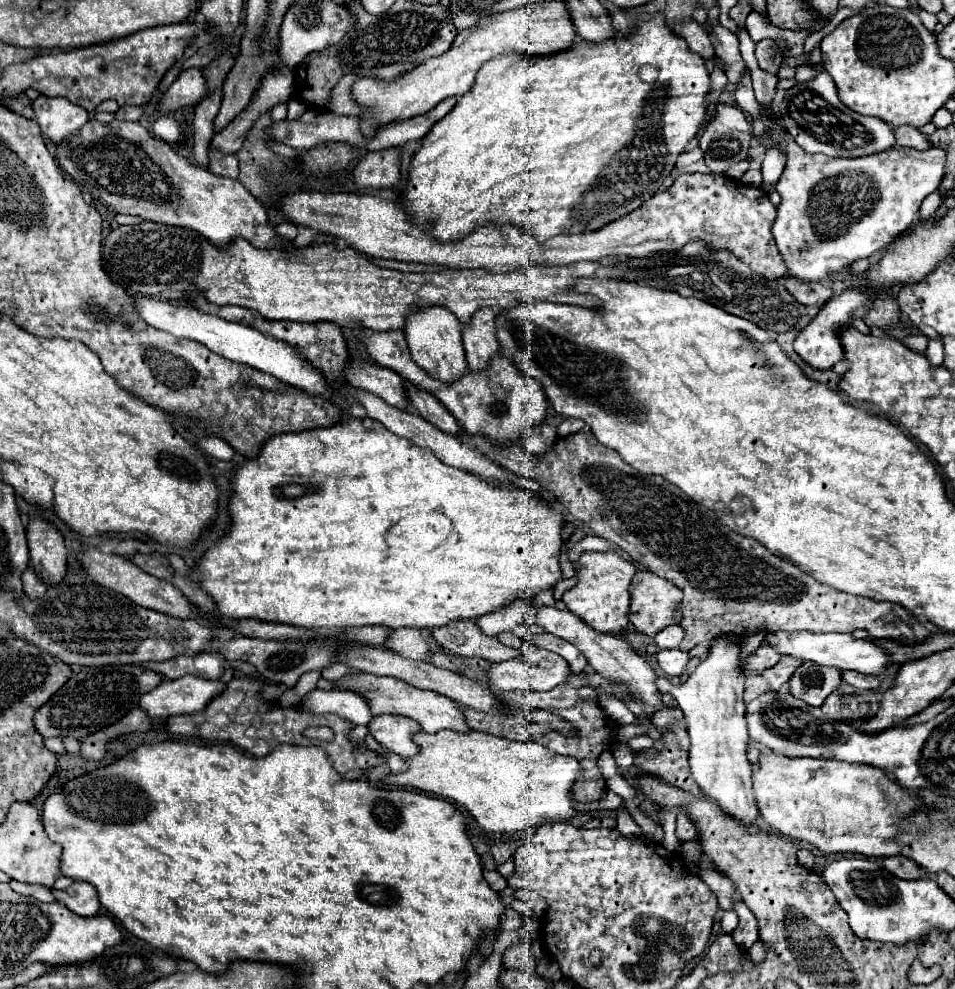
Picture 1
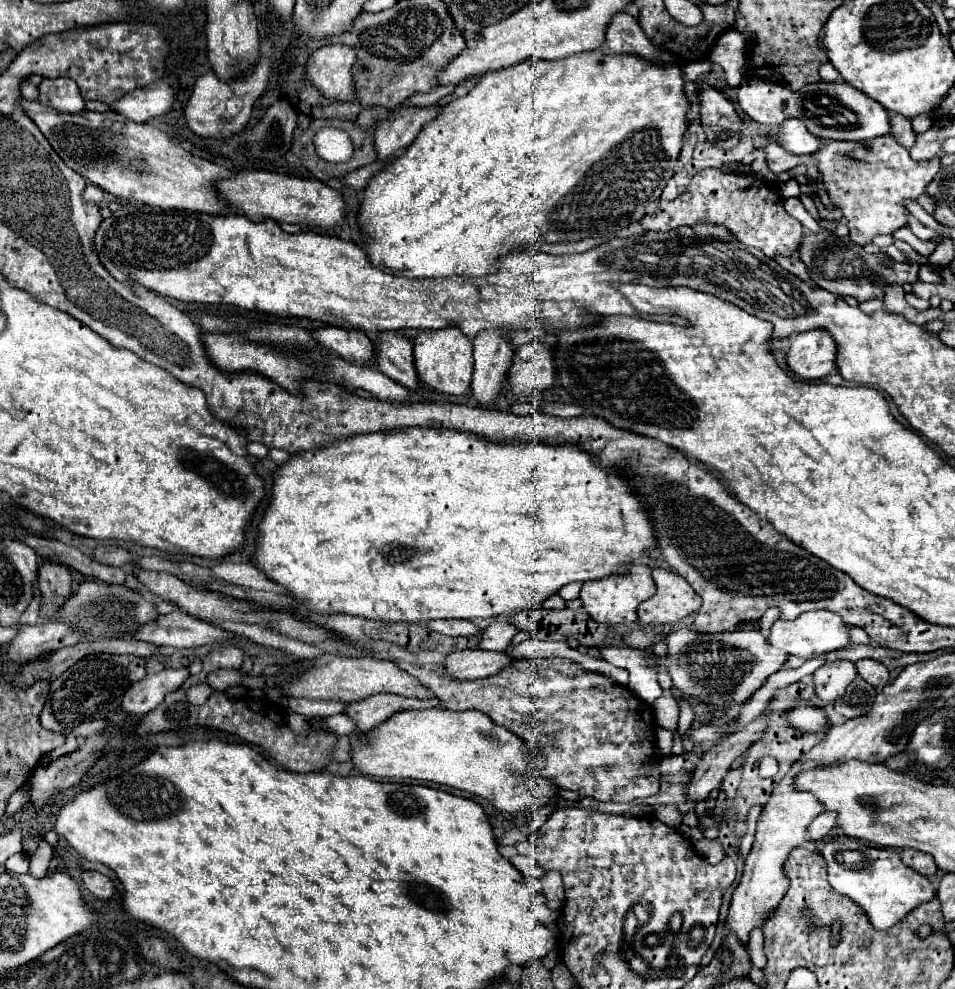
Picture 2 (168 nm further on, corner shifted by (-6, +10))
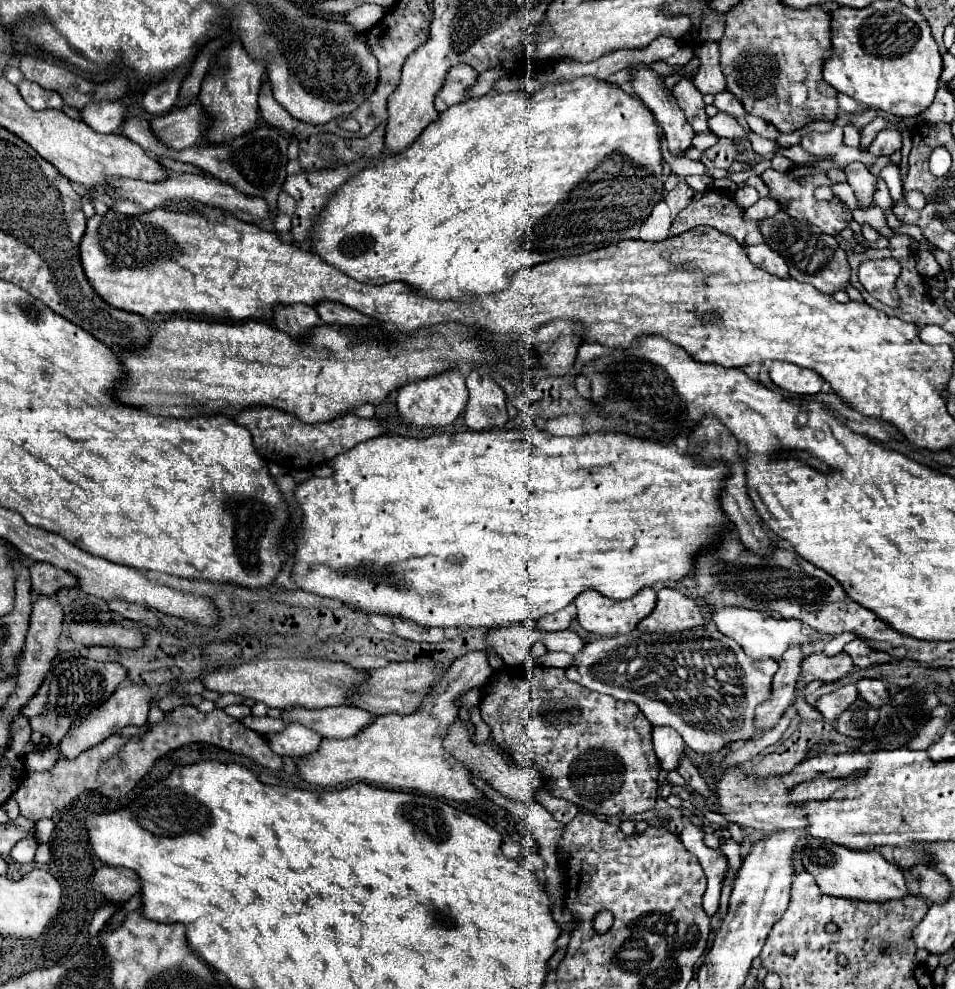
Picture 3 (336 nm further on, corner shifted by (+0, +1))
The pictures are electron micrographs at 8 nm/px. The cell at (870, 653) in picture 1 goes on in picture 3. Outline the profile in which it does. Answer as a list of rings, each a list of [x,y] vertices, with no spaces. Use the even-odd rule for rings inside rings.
[[[719,608],[713,612],[713,622],[717,624],[717,630],[725,634],[727,638],[733,638],[747,656],[751,658],[779,658],[787,646],[805,646],[809,642],[809,636],[801,630],[799,620],[775,620],[767,612],[759,610],[747,610],[747,608]]]

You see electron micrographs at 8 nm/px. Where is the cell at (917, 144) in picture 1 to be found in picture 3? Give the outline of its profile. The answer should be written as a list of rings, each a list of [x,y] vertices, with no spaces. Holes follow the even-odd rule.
[[[887,126],[877,132],[877,138],[869,146],[869,152],[875,156],[891,156],[897,150],[901,150],[901,134],[895,130],[895,126]]]

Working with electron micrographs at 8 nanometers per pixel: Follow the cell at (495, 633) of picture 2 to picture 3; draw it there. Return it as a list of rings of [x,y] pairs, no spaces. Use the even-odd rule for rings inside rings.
[[[471,652],[457,658],[447,674],[433,686],[429,696],[417,712],[399,716],[383,714],[367,724],[361,732],[343,740],[327,740],[319,744],[319,750],[295,758],[299,776],[317,786],[341,786],[353,782],[367,782],[373,786],[393,788],[393,790],[415,790],[423,794],[435,794],[449,800],[469,802],[481,796],[481,792],[471,784],[471,772],[465,770],[447,750],[443,750],[443,738],[447,736],[447,726],[458,716],[457,698],[471,688],[481,688],[489,682],[493,674],[485,652]]]

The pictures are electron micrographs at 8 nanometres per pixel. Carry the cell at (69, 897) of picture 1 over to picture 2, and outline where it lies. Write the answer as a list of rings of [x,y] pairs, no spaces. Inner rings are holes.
[[[85,871],[83,873],[85,889],[97,899],[109,899],[115,893],[115,885],[109,877],[101,875],[99,871]]]

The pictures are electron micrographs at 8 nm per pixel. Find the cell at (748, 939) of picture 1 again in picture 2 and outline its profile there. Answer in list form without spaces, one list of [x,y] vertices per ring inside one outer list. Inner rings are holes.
[[[755,927],[751,931],[751,941],[747,945],[747,953],[753,961],[753,965],[757,965],[759,969],[765,967],[765,953],[763,953],[763,931],[761,927]]]

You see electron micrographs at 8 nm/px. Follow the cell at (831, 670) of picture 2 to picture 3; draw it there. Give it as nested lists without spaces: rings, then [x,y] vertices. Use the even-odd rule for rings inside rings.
[[[847,684],[847,686],[841,686],[839,690],[823,696],[823,698],[817,702],[817,710],[823,714],[825,720],[835,720],[835,718],[839,718],[839,714],[845,712],[855,700],[857,700],[857,688],[855,688],[855,684]]]

